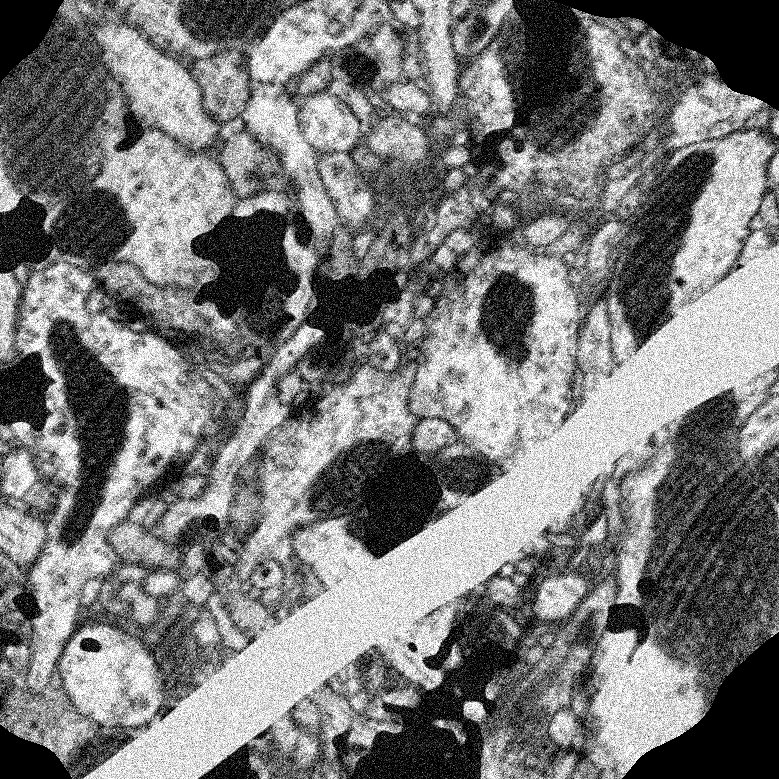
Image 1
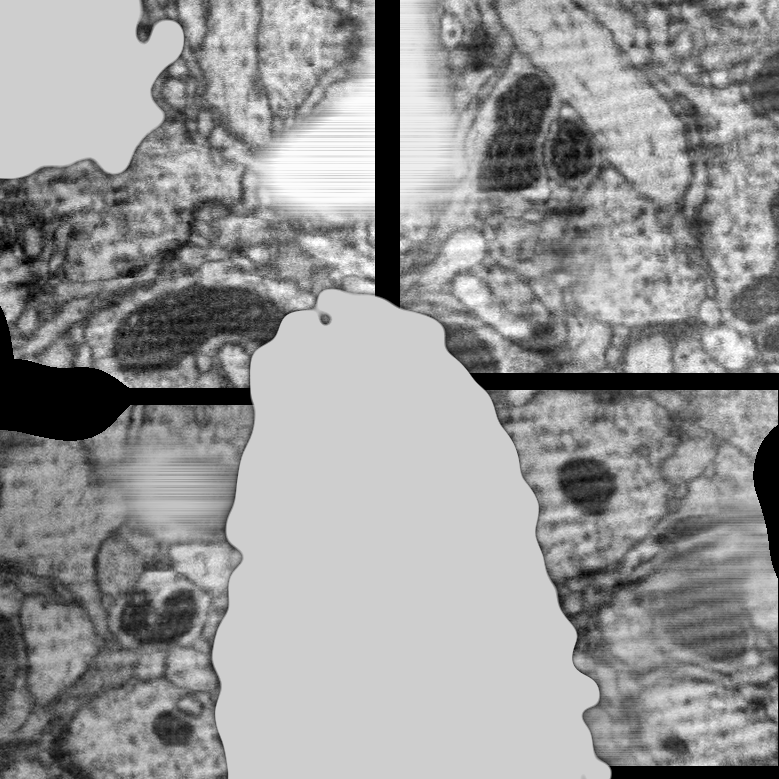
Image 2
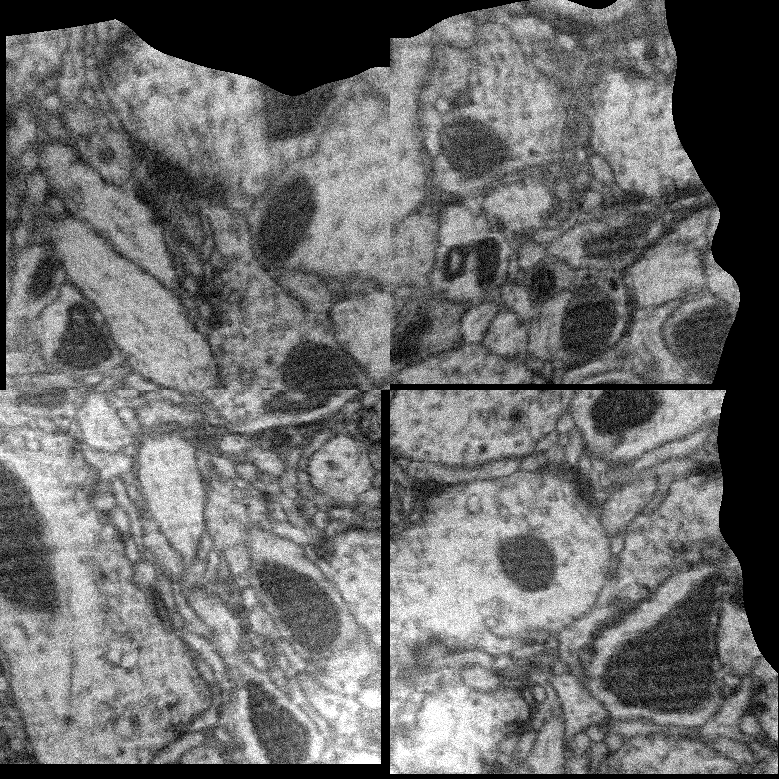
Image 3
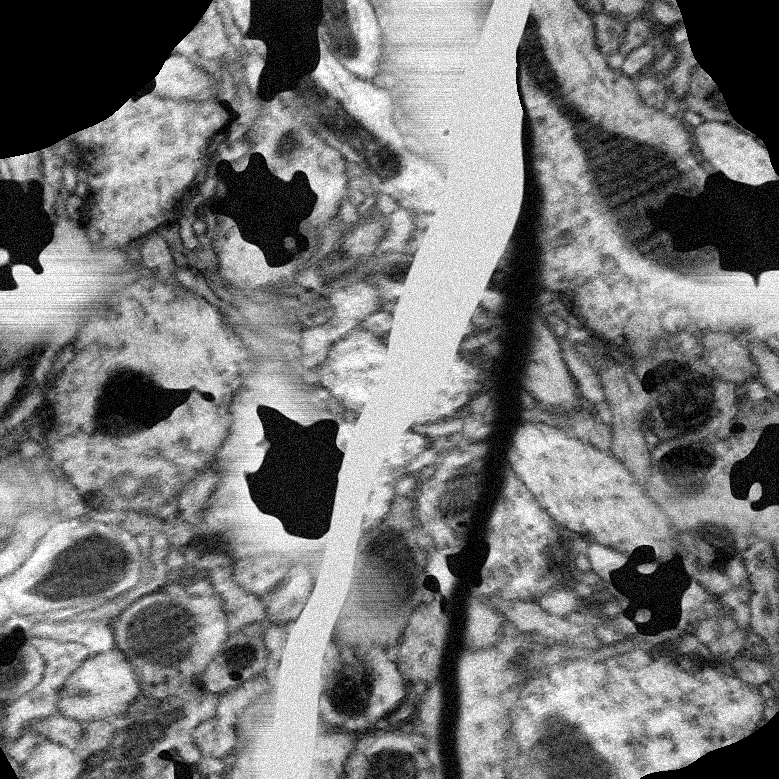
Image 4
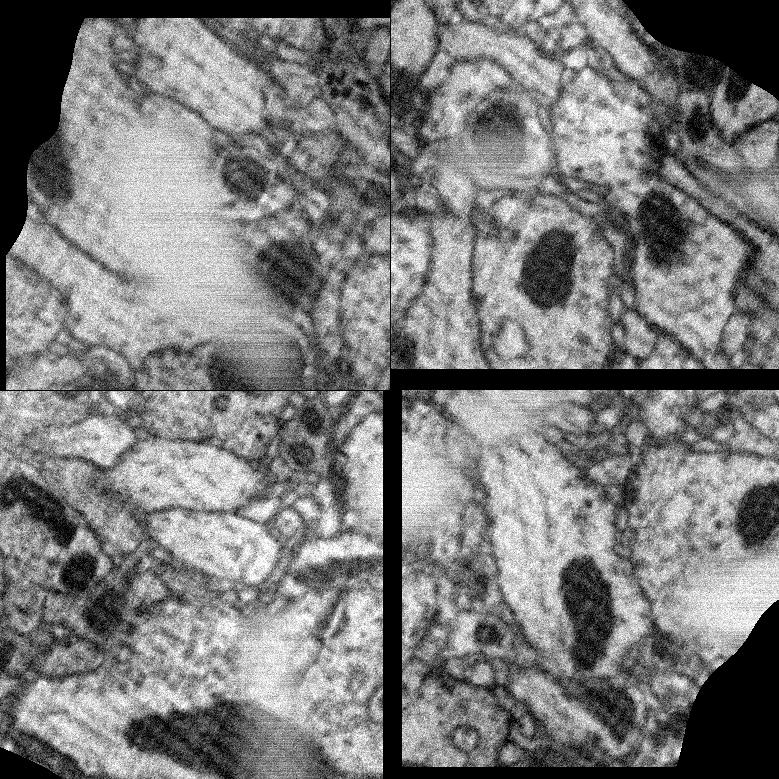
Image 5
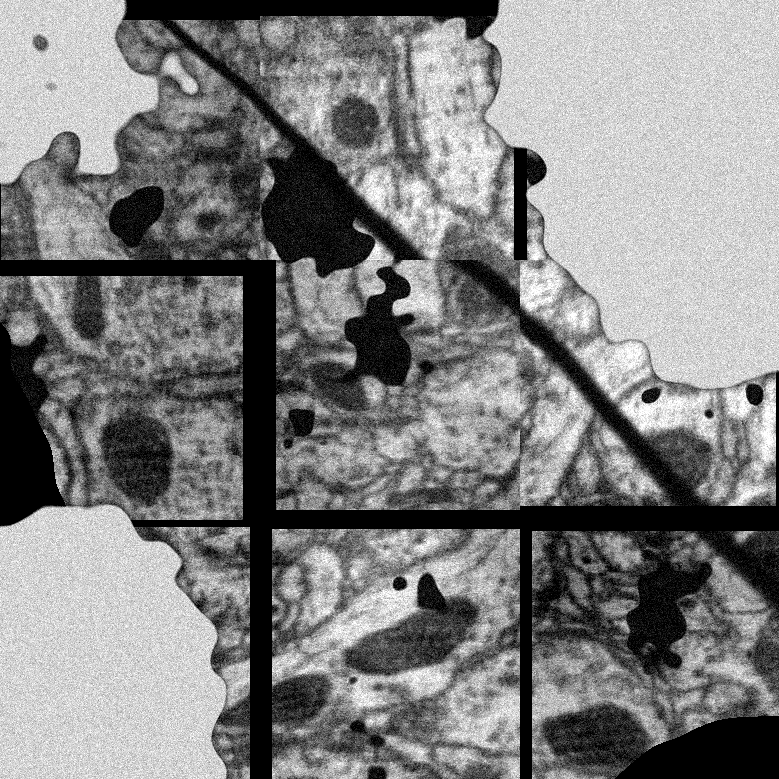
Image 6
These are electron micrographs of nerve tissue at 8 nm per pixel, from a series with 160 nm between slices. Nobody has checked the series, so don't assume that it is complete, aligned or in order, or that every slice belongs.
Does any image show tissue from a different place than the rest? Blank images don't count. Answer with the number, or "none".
none

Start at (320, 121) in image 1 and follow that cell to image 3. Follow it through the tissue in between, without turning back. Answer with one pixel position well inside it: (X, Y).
(504, 333)

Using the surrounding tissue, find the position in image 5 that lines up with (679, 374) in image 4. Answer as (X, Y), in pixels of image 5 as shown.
(123, 628)

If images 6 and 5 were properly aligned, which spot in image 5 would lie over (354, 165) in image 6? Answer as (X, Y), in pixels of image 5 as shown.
(104, 397)

